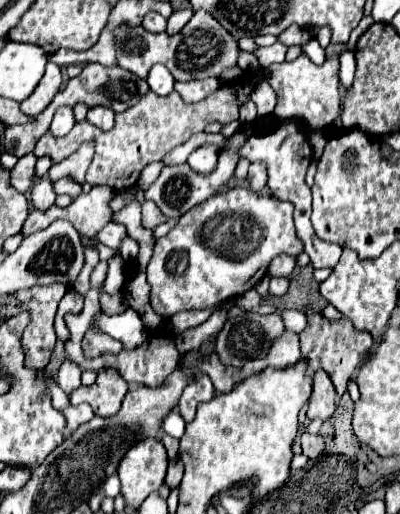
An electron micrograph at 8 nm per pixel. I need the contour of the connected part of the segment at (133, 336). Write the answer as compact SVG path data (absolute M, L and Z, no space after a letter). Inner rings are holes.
M127 309L125 313L113 316L100 312L99 315L93 317L92 321L101 332L107 331L107 335L121 341L125 345L125 349L135 349L147 339L145 325L139 319L137 311L133 311L133 309Z

